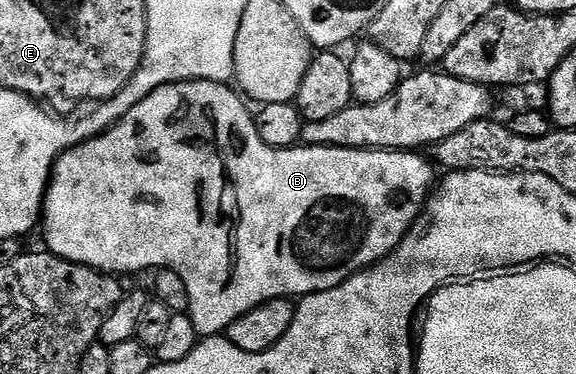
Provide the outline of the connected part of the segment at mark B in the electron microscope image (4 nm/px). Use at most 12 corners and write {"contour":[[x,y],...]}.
{"contour":[[171,82],[65,150],[47,253],[178,272],[197,335],[340,286],[438,178],[270,148]]}

